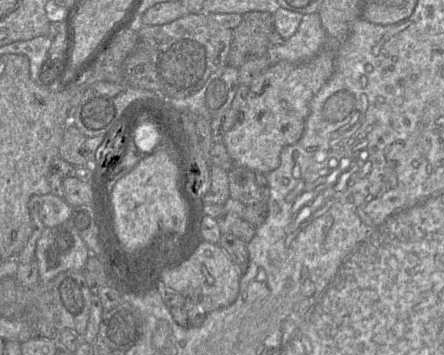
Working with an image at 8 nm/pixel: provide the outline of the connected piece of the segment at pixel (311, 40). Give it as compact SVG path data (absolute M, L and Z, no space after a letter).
M318 12L304 14L297 31L282 45L269 45L271 65L279 61L304 63L315 57L327 42Z

